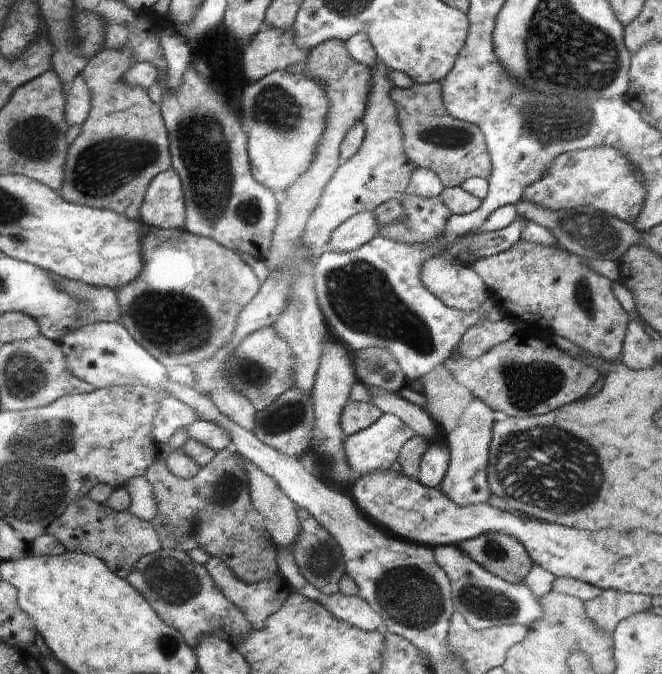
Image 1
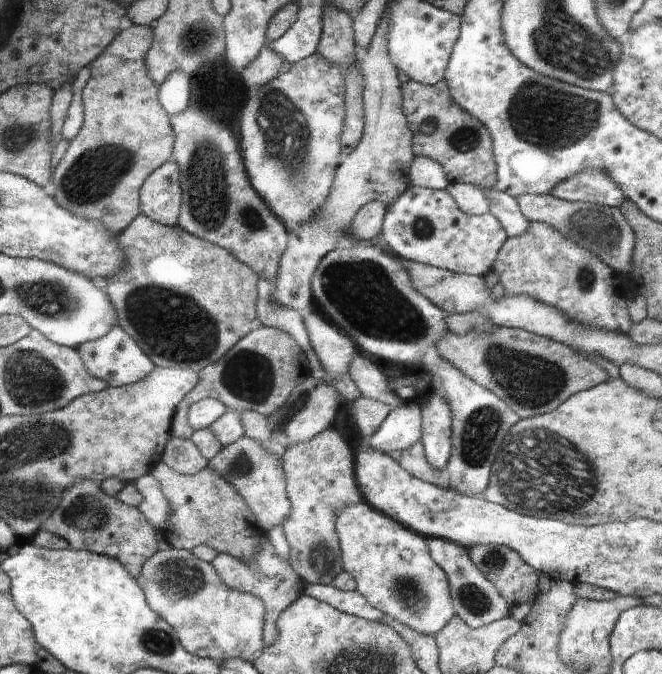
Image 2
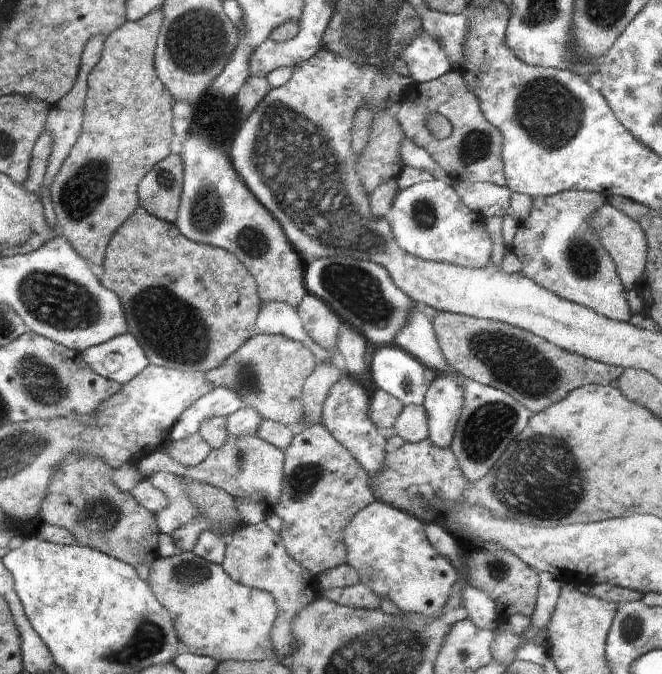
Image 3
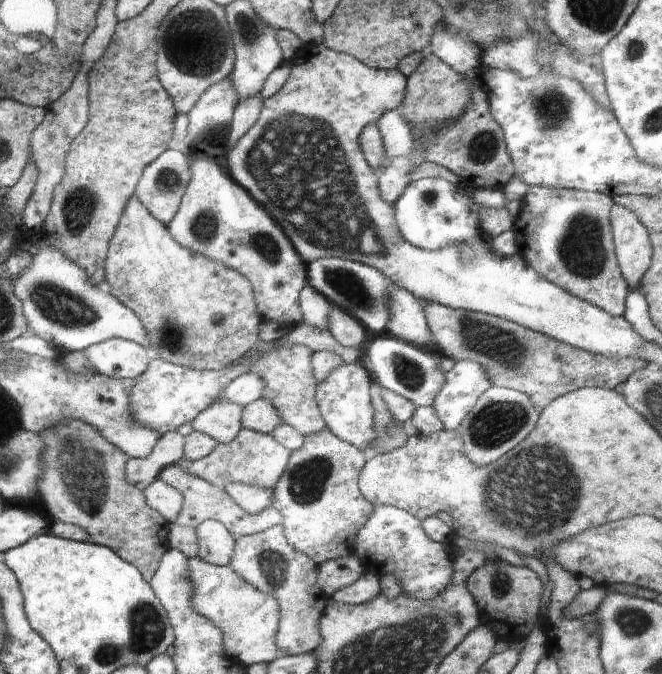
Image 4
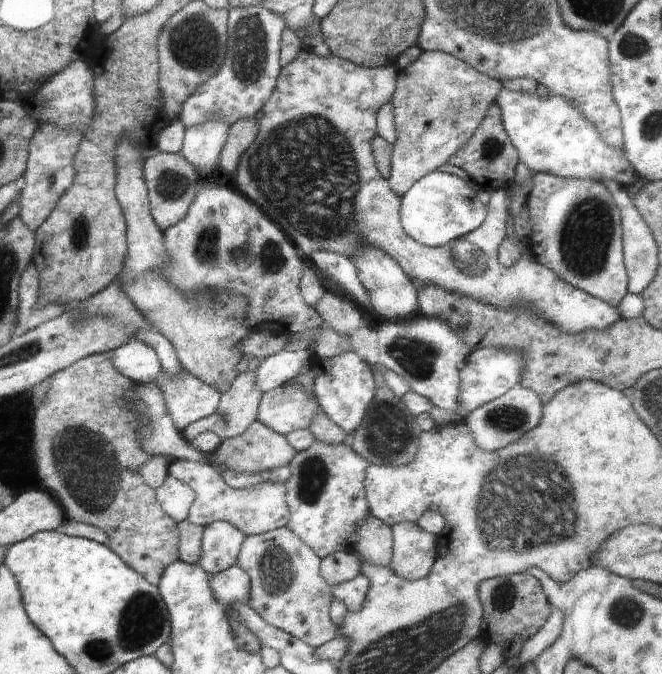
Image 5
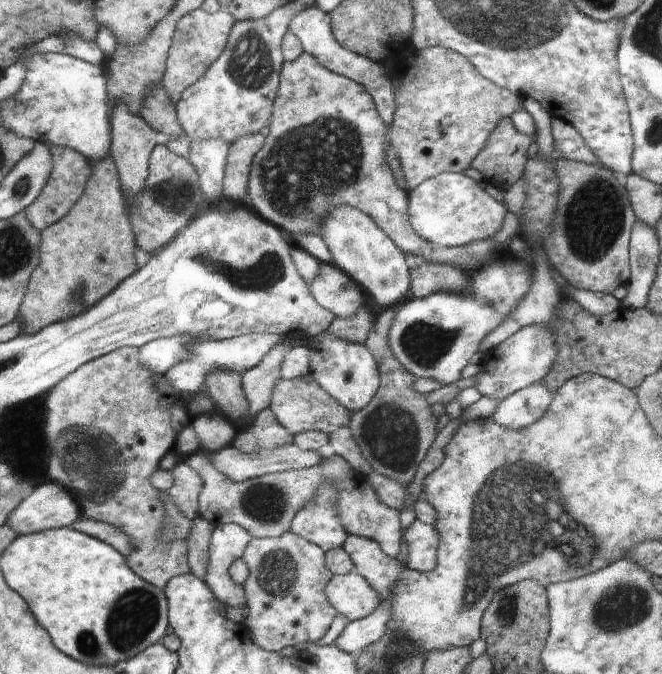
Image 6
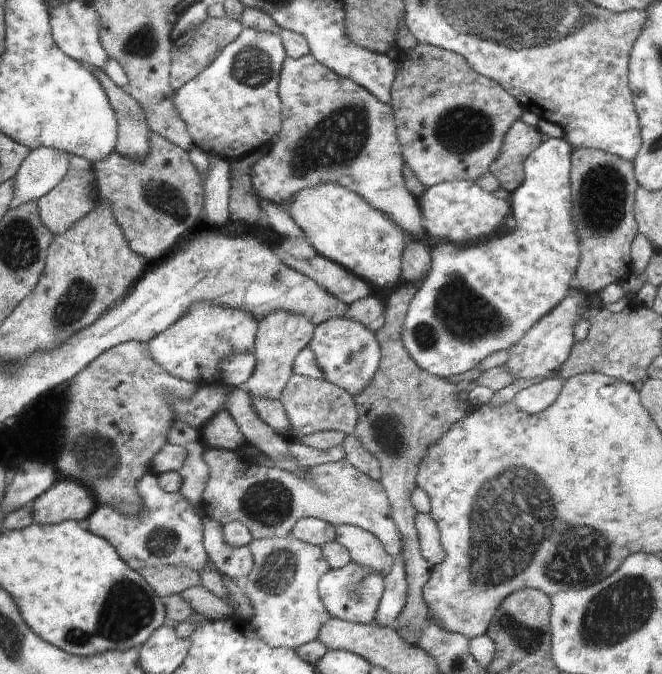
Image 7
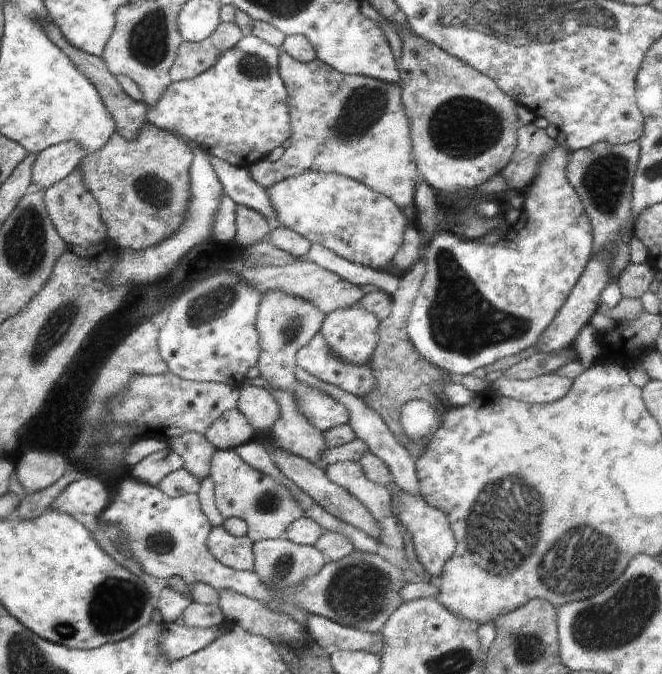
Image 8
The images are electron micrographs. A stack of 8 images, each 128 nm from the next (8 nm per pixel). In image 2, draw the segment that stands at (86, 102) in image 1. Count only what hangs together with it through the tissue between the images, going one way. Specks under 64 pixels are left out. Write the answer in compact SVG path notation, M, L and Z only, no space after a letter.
M88 64L79 70L78 76L71 84L72 100L61 130L64 140L70 144L80 132L84 120L83 88L91 75L91 66Z

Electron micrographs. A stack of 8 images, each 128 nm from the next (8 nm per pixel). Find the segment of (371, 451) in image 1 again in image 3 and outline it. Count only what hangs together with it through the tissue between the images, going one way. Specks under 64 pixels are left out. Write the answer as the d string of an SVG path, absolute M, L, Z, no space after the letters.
M405 405L392 426L394 435L401 436L405 442L417 443L418 441L429 438L429 428L424 405Z

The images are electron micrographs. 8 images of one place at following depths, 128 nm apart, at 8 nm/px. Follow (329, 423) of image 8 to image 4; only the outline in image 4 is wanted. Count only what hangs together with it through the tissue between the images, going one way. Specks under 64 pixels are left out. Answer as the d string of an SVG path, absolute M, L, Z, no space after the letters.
M268 397L253 400L242 411L242 426L250 430L268 433L284 424L279 410Z

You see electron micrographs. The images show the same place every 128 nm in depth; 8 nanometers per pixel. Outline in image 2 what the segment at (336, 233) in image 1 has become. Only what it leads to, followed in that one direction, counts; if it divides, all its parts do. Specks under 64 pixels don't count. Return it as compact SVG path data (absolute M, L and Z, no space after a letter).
M377 200L366 203L358 209L348 228L354 242L364 242L378 237L383 227L386 211L387 206Z

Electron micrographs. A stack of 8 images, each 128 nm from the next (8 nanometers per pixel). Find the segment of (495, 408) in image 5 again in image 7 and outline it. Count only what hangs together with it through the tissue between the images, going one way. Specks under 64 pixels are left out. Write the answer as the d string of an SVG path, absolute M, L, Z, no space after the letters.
M551 376L542 380L542 382L538 382L538 384L532 384L528 388L520 390L512 400L514 409L520 409L526 414L542 412L544 408L554 404L554 400L558 398L563 384L564 380L558 378L558 376Z

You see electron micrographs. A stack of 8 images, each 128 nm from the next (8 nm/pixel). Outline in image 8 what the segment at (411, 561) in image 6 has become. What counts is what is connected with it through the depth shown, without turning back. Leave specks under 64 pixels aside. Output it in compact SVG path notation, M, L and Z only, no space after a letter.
M396 489L393 492L391 511L401 526L411 535L411 544L417 556L417 562L437 581L438 576L443 572L443 566L457 547L446 511L442 510L442 507L432 506L420 493L410 494L402 489Z

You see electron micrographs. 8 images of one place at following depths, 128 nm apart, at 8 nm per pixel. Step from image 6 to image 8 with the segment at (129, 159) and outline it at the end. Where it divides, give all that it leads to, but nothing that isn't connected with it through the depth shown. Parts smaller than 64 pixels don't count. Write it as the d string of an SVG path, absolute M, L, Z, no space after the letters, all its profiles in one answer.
M46 17L41 24L43 31L47 33L49 39L72 61L72 64L82 73L88 77L88 80L96 87L97 93L100 95L102 102L105 104L108 112L112 115L115 122L115 132L121 134L125 139L137 137L138 129L142 123L147 120L147 105L142 101L135 101L125 93L125 90L120 86L102 57L97 57L75 46L72 46L66 37L63 37L60 27L50 18Z

